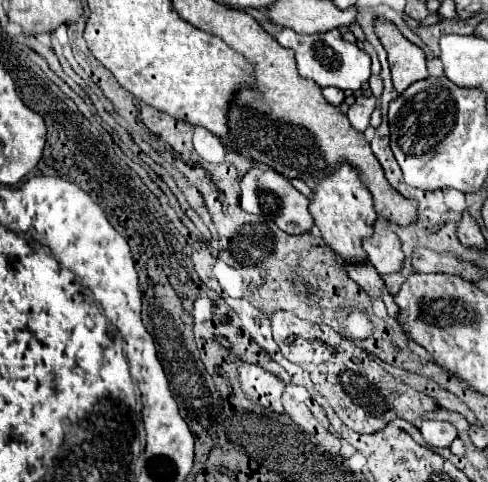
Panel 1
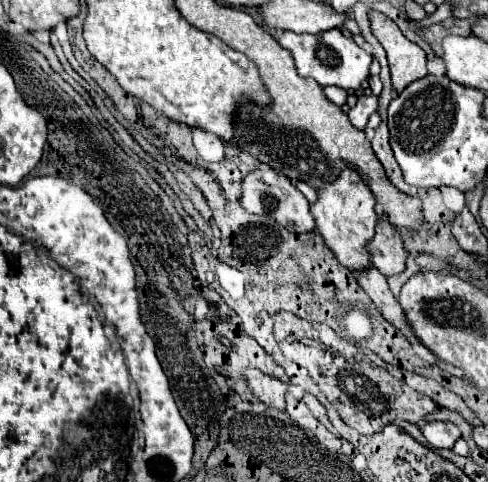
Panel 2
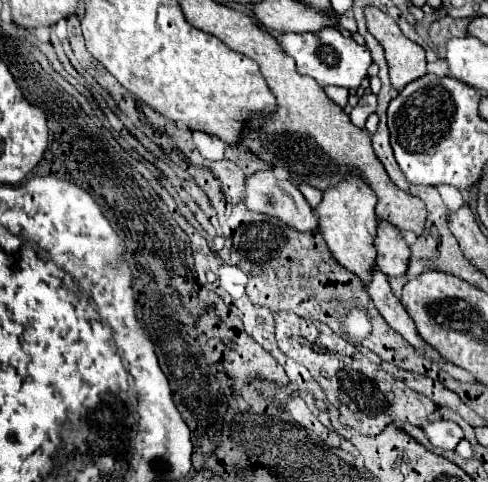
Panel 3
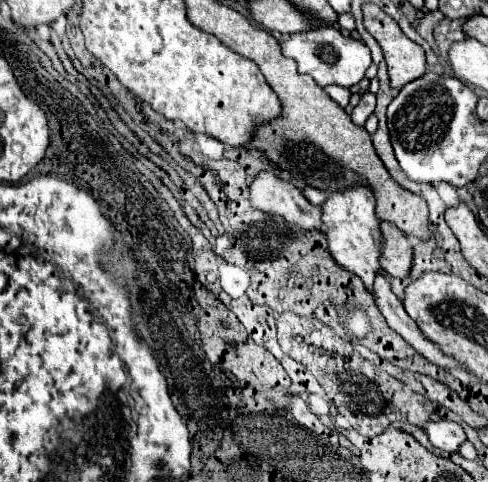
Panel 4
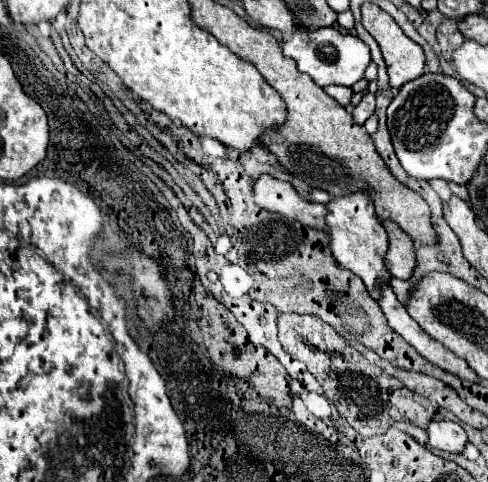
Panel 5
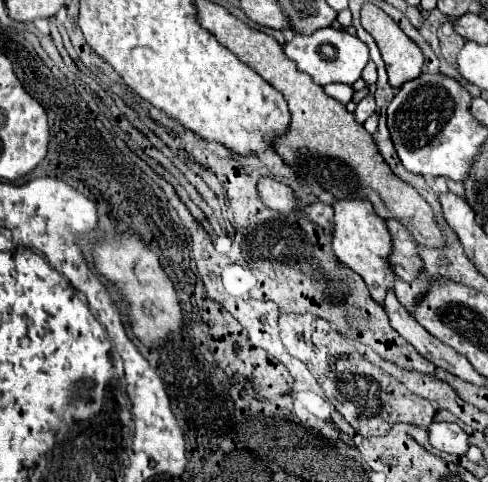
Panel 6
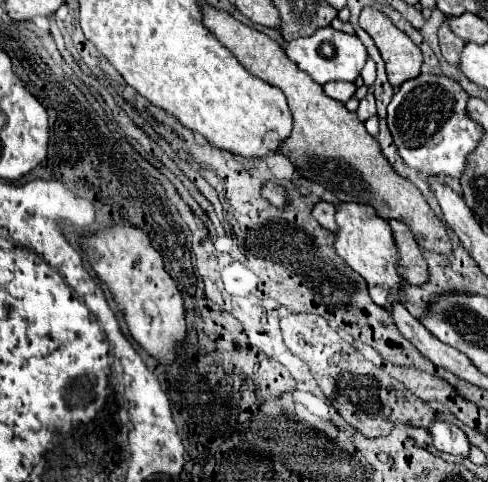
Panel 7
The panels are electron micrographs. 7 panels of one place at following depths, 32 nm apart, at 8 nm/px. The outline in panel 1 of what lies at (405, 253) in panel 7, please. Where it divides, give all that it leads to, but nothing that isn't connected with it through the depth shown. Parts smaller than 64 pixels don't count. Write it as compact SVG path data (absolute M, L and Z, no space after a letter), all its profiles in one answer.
M378 220L374 224L374 236L364 240L364 250L368 254L368 262L380 274L400 272L404 264L404 252L400 246L400 238L390 230L386 220Z

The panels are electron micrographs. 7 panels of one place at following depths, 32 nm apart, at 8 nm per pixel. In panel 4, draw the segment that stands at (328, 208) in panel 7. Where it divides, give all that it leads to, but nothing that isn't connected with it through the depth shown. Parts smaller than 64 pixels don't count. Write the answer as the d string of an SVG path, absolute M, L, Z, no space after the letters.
M260 172L254 178L250 184L250 200L254 208L278 214L286 222L298 224L304 230L322 226L322 208L310 204L294 184L280 180L272 172Z

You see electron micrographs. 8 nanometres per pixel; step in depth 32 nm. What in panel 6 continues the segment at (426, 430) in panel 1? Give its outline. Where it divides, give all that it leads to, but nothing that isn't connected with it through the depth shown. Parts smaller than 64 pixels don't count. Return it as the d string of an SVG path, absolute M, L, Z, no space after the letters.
M432 422L428 428L430 434L430 444L436 450L448 452L448 454L456 454L456 456L464 456L468 452L468 436L466 432L452 422Z

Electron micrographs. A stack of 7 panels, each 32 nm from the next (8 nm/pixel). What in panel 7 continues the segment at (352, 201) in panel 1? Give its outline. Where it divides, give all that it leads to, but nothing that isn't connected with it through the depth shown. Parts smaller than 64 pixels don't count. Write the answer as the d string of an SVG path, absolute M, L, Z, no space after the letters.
M342 202L336 206L336 222L338 222L340 230L336 232L334 248L336 248L338 256L342 260L346 260L352 266L352 270L358 272L366 280L368 290L370 290L370 298L374 300L374 304L388 310L392 306L390 296L396 302L402 302L400 288L402 288L404 280L396 270L400 256L398 256L388 220L378 218L372 206L360 206L356 202Z

